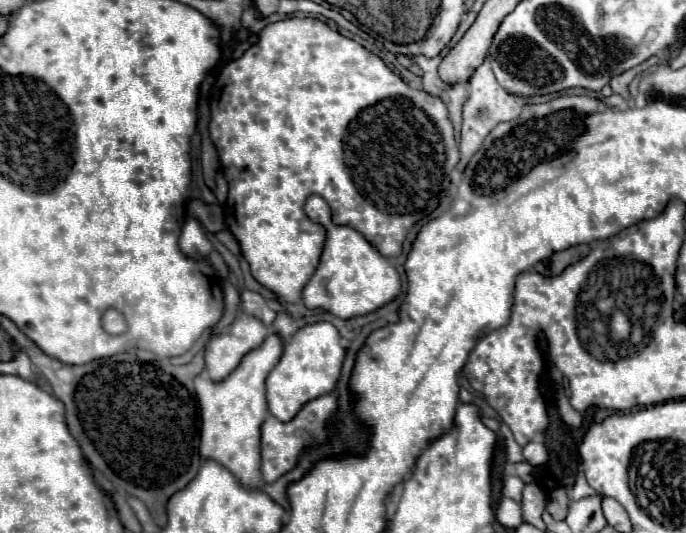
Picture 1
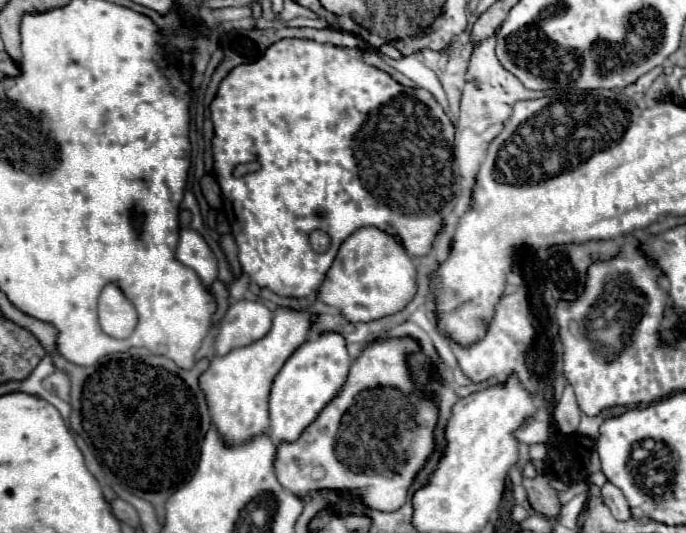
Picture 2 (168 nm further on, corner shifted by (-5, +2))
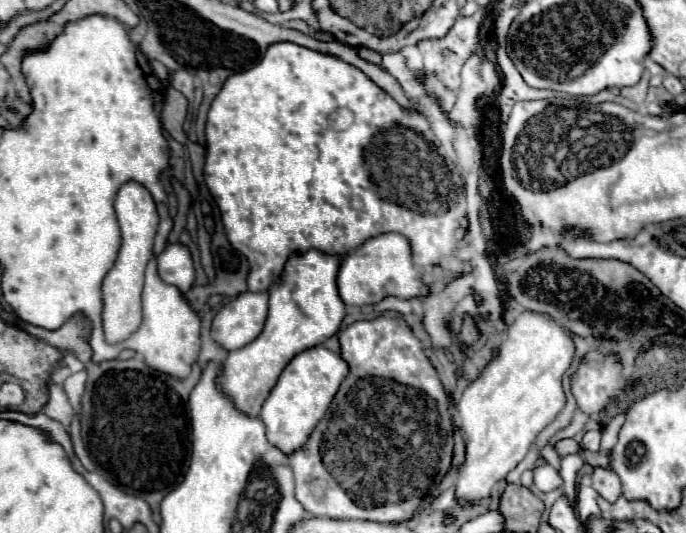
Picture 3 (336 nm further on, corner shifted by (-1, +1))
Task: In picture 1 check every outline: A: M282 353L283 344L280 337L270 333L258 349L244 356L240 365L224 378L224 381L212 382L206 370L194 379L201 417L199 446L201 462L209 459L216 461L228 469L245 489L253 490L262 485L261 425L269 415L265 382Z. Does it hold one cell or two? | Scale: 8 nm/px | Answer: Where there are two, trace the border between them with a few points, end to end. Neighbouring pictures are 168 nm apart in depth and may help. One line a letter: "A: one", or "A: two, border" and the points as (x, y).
A: one

